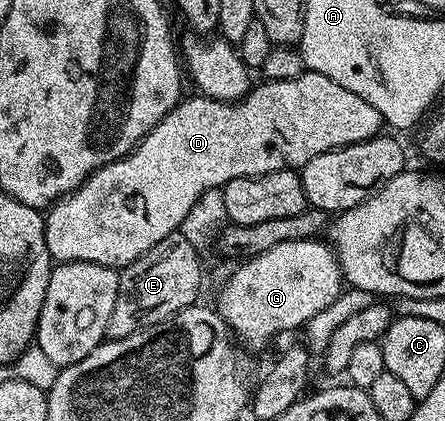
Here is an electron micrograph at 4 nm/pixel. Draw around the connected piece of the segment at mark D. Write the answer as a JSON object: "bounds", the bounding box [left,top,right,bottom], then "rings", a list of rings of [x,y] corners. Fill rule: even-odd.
{"bounds":[43,70,384,269],"rings":[[[304,70],[301,75],[293,80],[269,80],[259,81],[259,84],[252,86],[242,99],[234,101],[224,101],[222,99],[208,99],[202,93],[195,93],[192,99],[184,98],[170,113],[159,122],[144,139],[136,145],[135,150],[125,156],[124,159],[113,161],[101,169],[97,169],[87,178],[77,190],[72,191],[70,195],[65,195],[61,199],[55,200],[51,204],[45,215],[43,225],[43,236],[47,242],[47,248],[55,263],[68,263],[69,261],[93,261],[97,265],[109,265],[116,269],[128,267],[133,261],[137,261],[153,245],[157,245],[165,237],[176,234],[179,226],[189,213],[190,207],[194,204],[203,191],[222,189],[229,181],[237,177],[249,177],[250,175],[264,175],[274,171],[285,171],[288,169],[302,169],[313,157],[317,157],[326,151],[334,151],[336,147],[348,147],[354,143],[360,143],[366,139],[373,139],[384,130],[383,115],[365,101],[365,97],[357,97],[357,93],[349,93],[349,89],[341,89],[337,81],[329,81],[316,71]]]}

